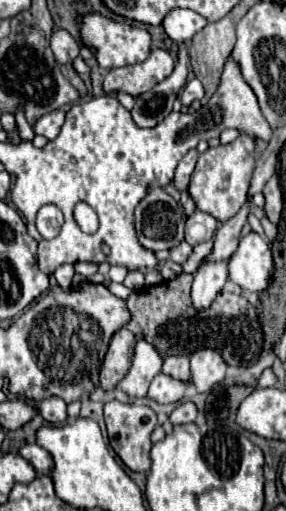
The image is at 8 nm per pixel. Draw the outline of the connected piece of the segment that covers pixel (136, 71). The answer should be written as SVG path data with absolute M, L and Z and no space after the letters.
M156 49L144 63L110 69L104 77L104 91L106 93L128 93L132 97L150 91L156 83L164 81L174 69L174 59L168 51Z

